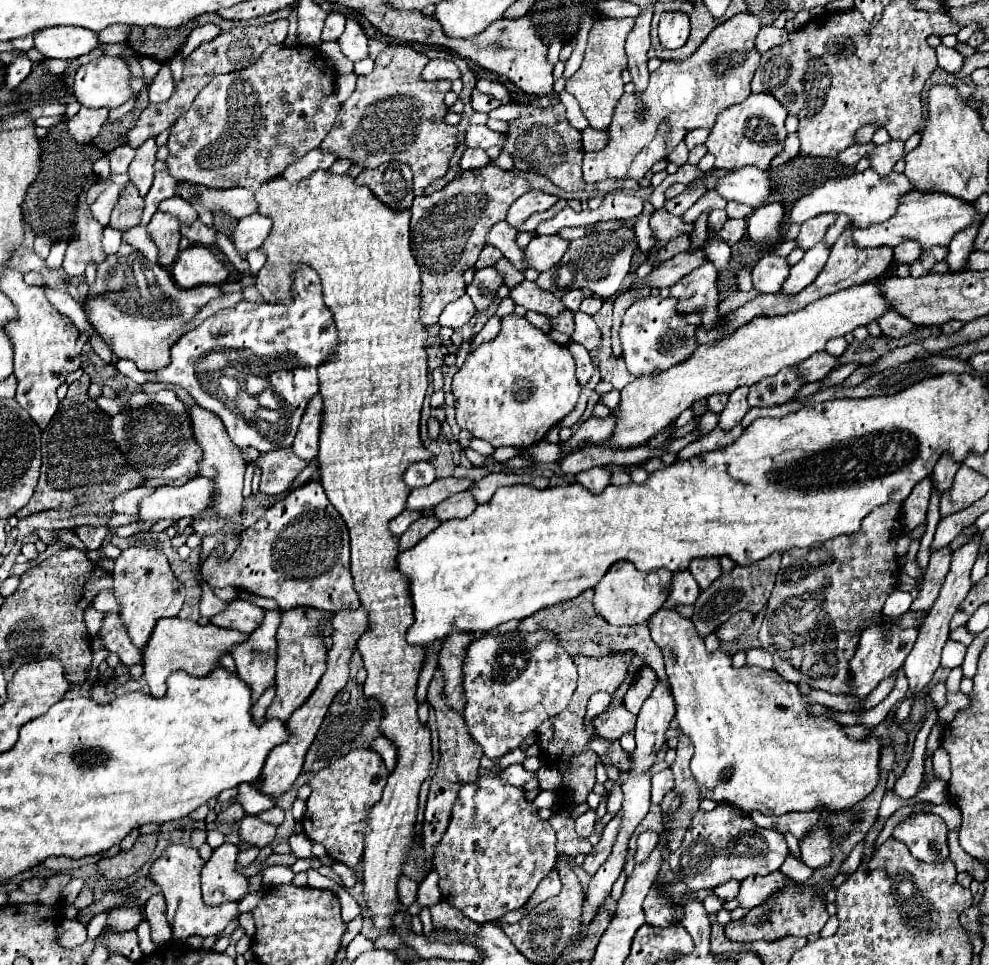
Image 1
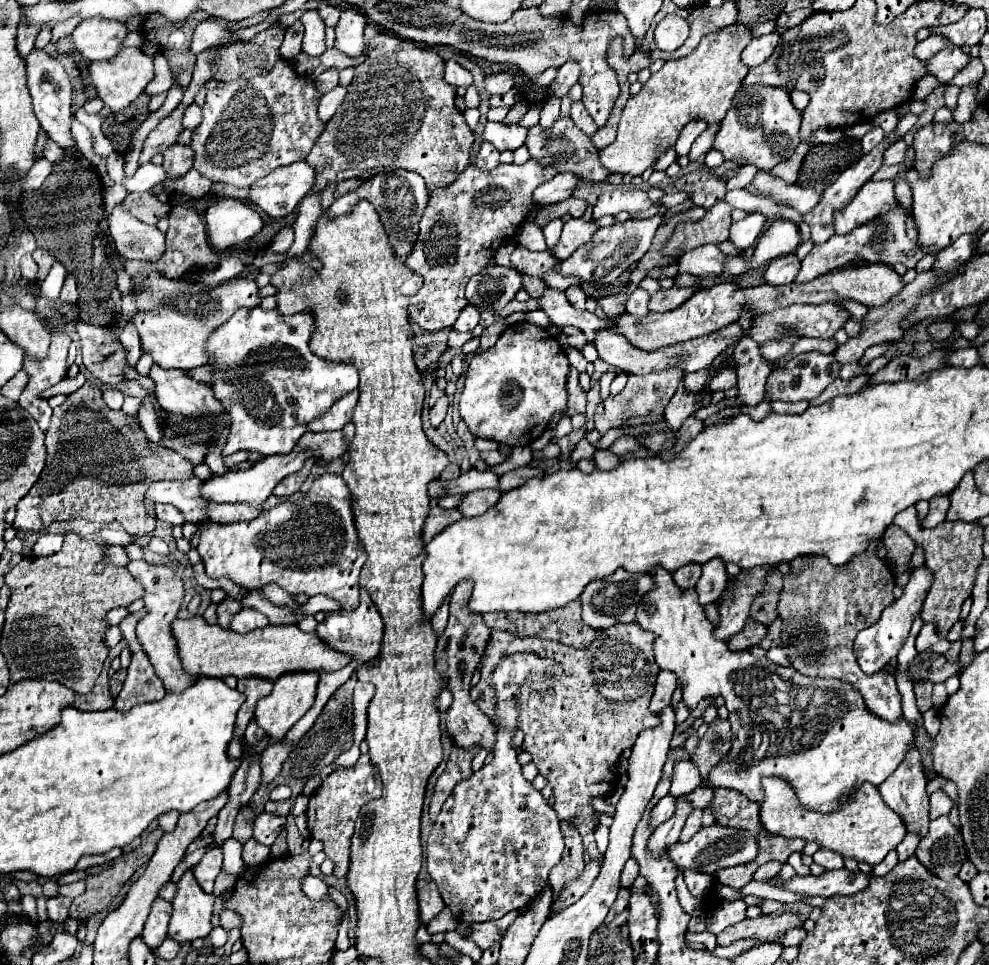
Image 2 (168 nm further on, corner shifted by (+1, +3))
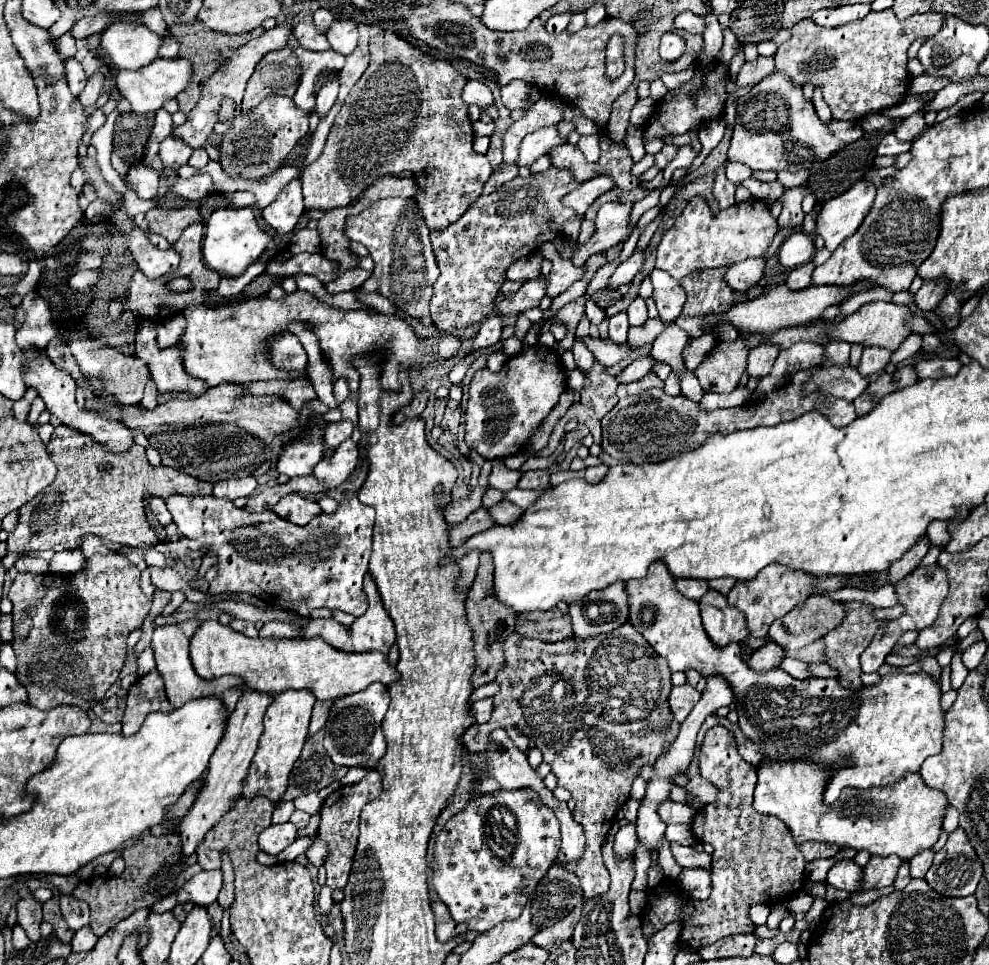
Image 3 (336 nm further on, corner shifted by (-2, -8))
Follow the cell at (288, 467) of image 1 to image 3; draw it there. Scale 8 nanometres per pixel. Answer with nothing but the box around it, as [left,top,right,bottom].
[273,494,321,526]

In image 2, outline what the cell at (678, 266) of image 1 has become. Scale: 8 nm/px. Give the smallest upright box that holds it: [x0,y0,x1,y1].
[678,245,726,275]

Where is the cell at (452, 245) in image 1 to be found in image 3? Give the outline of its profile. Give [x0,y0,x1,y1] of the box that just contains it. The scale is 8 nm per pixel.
[431,166,579,332]

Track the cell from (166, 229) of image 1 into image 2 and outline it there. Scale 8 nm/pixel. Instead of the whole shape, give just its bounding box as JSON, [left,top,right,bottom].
[125,205,218,279]

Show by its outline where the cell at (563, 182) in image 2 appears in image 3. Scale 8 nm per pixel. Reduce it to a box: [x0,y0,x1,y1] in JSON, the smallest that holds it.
[561,176,615,216]

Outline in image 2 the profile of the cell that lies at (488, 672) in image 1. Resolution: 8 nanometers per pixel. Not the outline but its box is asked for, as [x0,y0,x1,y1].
[426,653,564,923]

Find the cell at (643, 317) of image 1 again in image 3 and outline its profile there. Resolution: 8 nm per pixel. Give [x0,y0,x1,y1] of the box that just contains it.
[627,298,647,326]

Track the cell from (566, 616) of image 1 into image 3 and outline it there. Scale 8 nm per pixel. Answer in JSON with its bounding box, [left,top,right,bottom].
[515,604,573,642]

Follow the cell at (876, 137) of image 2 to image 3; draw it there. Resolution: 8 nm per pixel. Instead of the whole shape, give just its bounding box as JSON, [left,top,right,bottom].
[877,132,911,156]

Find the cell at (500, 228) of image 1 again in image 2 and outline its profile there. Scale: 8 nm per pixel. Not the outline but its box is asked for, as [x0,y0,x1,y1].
[512,245,560,277]

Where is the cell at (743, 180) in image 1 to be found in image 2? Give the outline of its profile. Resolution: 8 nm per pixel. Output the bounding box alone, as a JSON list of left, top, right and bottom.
[754,171,820,213]

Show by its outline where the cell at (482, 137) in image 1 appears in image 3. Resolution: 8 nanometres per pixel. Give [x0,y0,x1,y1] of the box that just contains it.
[517,126,563,166]

